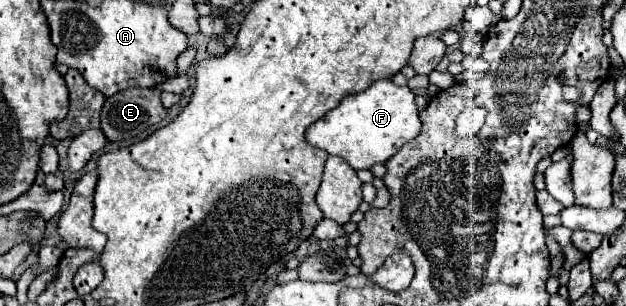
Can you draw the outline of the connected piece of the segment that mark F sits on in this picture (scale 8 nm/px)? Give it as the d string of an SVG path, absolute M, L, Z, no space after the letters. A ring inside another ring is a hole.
M379 79L369 89L345 97L339 107L313 123L307 131L307 141L329 155L343 157L355 171L359 171L371 169L375 163L385 163L419 133L421 121L413 91L395 85L391 79Z

